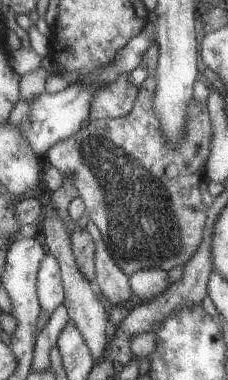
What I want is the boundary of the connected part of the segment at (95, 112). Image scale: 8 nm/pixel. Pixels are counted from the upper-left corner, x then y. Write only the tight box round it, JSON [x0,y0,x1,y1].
[89,75,137,119]

